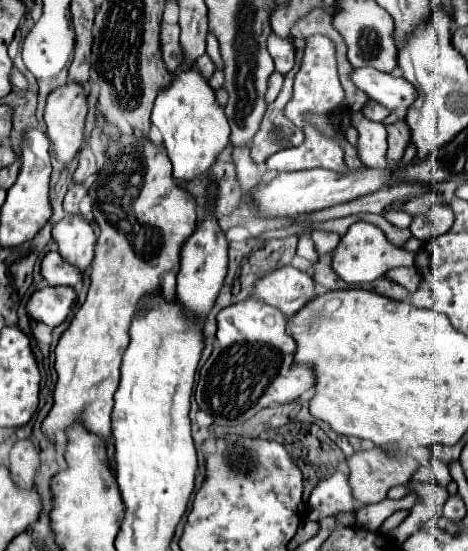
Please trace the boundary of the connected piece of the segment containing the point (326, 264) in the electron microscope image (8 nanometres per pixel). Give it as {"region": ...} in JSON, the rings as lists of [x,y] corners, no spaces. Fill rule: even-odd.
{"region":[[[332,252],[318,256],[318,262],[312,264],[312,278],[316,284],[322,284],[326,290],[342,290],[352,288],[344,280],[338,278],[338,274],[332,270]]]}

